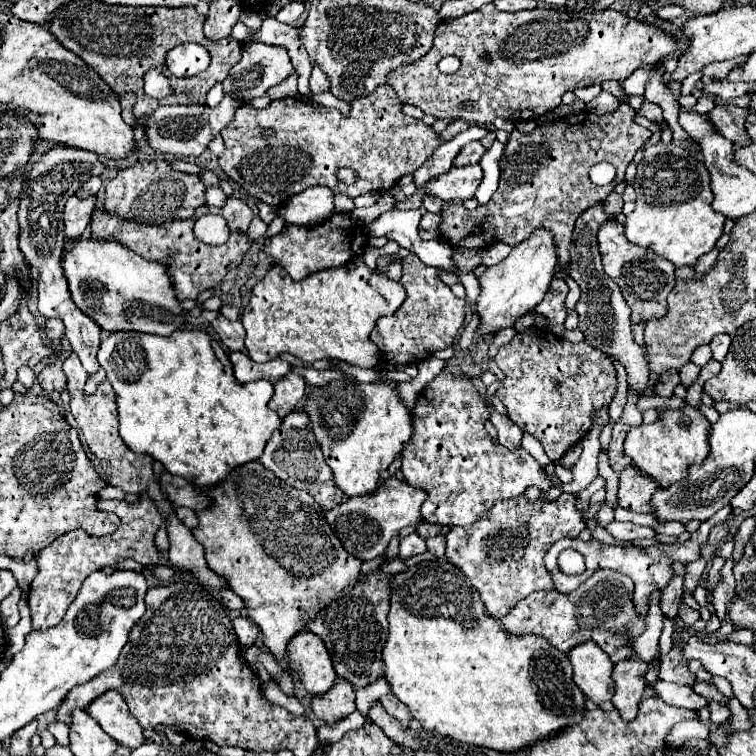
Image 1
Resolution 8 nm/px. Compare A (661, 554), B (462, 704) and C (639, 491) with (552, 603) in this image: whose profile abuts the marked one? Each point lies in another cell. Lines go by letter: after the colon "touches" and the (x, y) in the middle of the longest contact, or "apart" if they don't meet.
A: touches (613, 570)
B: touches (533, 634)
C: apart

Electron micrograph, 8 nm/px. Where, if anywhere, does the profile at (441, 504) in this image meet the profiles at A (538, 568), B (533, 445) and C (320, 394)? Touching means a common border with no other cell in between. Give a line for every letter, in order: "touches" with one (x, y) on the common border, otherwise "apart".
A: touches (488, 512)
B: touches (533, 456)
C: touches (412, 431)

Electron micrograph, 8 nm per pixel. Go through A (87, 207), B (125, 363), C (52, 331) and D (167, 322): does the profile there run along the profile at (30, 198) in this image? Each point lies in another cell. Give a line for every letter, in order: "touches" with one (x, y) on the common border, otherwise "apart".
A: touches (62, 215)
B: touches (97, 353)
C: touches (61, 320)
D: touches (70, 292)

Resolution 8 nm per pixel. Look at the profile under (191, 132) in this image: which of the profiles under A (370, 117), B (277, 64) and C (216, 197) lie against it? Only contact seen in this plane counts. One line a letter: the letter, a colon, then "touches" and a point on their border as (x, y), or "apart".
A: touches (244, 106)
B: touches (243, 97)
C: apart

